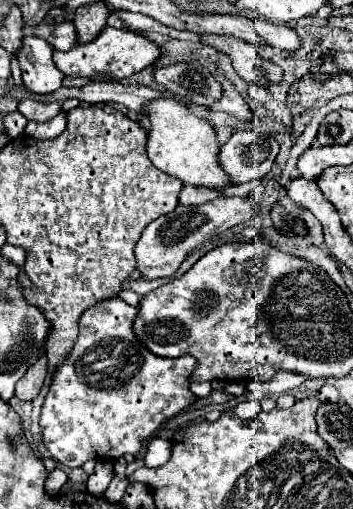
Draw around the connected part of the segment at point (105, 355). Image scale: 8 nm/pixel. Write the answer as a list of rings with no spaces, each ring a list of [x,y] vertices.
[[[110,297],[86,309],[80,317],[80,335],[64,363],[54,373],[42,407],[40,427],[46,449],[66,467],[82,467],[88,459],[118,459],[126,453],[140,453],[146,439],[152,437],[162,421],[178,415],[196,401],[188,387],[188,377],[198,361],[190,355],[176,359],[152,355],[132,333],[132,321],[136,313],[138,307],[130,307],[120,297]]]

